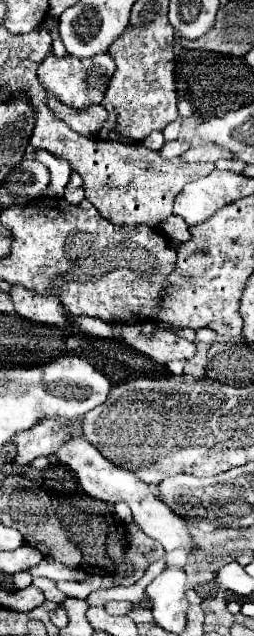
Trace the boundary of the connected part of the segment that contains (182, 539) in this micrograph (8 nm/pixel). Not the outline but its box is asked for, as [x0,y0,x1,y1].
[57,437,197,565]

